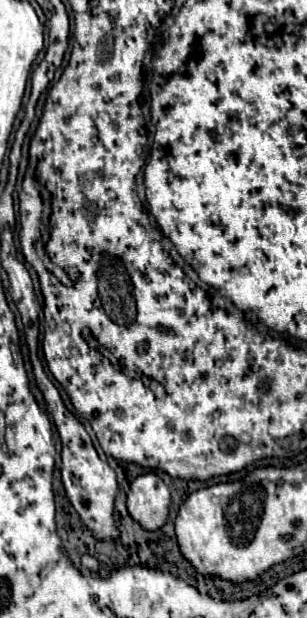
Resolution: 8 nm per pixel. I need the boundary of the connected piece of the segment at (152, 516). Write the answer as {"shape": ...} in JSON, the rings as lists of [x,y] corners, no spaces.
{"shape":[[[156,473],[138,475],[130,483],[128,511],[144,529],[162,527],[170,513],[170,489]]]}

